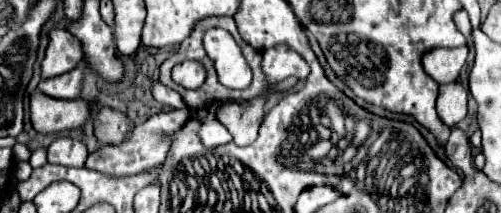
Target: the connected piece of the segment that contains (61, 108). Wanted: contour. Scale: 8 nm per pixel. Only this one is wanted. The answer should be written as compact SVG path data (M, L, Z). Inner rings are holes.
M35 89L29 97L31 125L37 133L57 133L63 129L81 127L89 117L87 101L73 99L55 99L39 89Z

